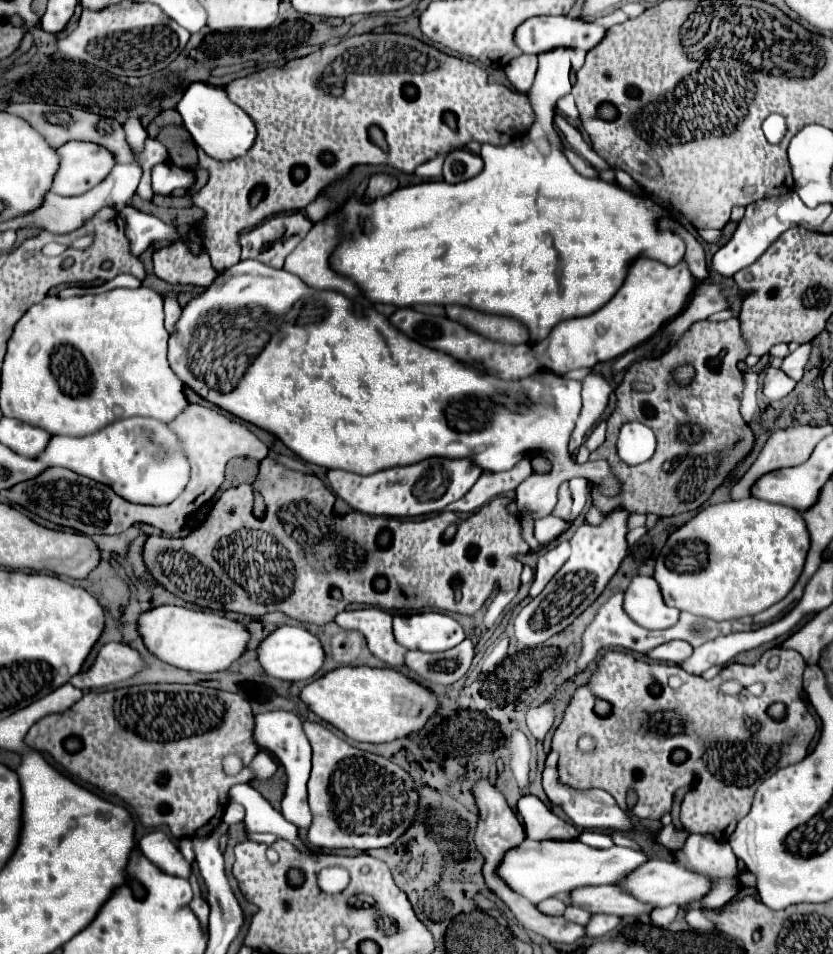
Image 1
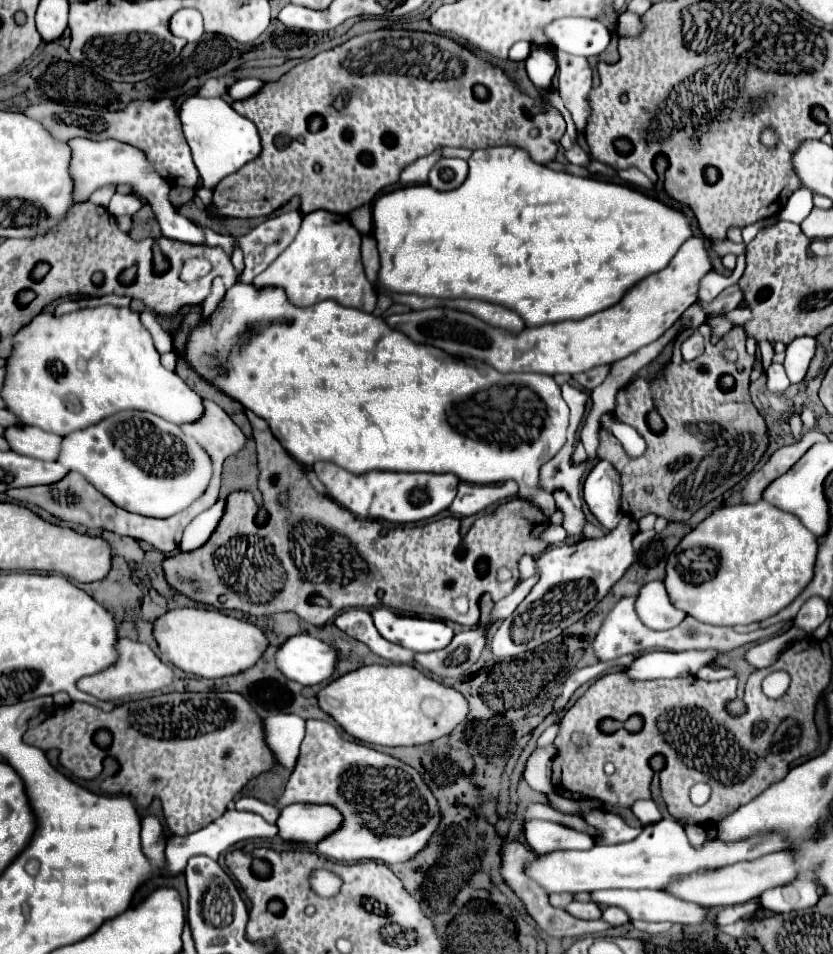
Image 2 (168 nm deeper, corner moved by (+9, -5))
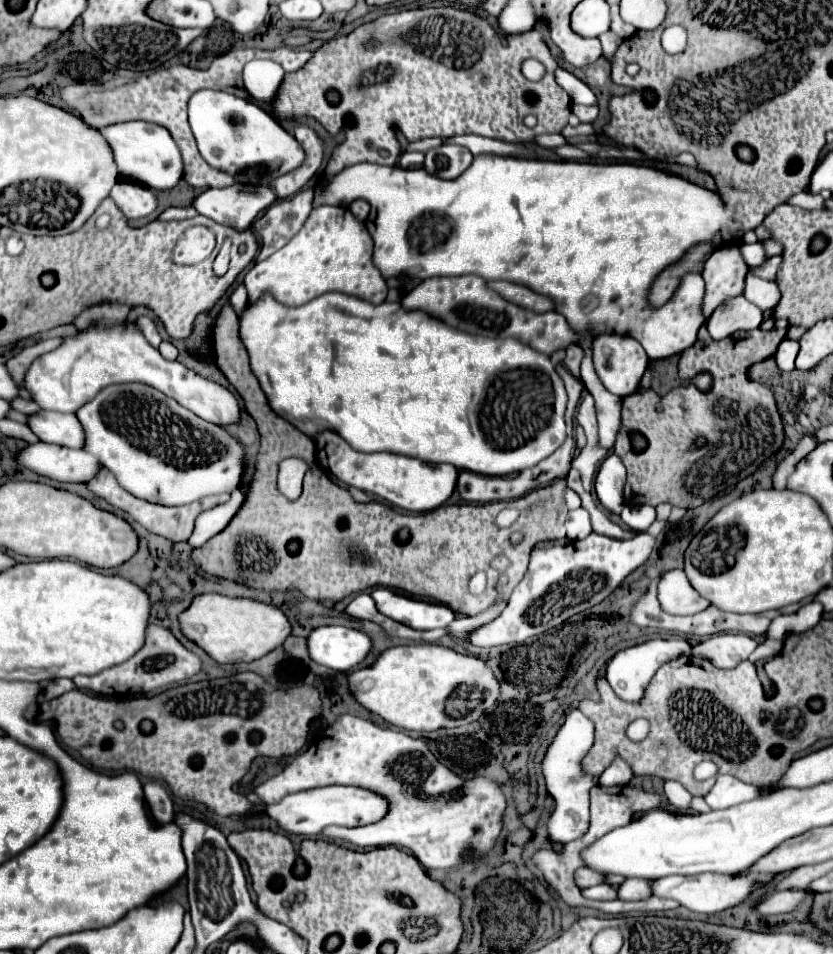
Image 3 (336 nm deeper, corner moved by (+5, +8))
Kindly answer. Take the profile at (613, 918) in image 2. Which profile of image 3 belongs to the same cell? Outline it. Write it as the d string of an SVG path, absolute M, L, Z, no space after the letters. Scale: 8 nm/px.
M628 878L618 888L618 900L632 902L632 900L646 900L650 896L650 888L646 880L640 878Z

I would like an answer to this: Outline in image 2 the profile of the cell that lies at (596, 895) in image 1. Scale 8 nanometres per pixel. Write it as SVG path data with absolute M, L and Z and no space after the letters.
M594 891L592 899L598 905L616 905L628 911L630 919L642 921L670 921L682 925L700 925L706 921L710 907L688 903L664 891Z

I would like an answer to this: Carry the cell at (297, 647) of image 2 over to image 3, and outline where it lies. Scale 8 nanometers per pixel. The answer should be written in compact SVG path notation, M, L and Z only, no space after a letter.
M318 626L308 636L308 656L312 662L346 672L360 664L370 652L370 636L344 626Z

